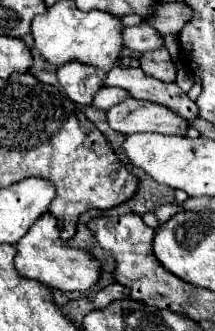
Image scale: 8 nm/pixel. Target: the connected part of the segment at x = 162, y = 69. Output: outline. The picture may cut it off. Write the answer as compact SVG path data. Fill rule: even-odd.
M166 48L142 54L140 68L144 70L144 74L158 78L162 82L174 82L176 80L176 66L174 66Z

